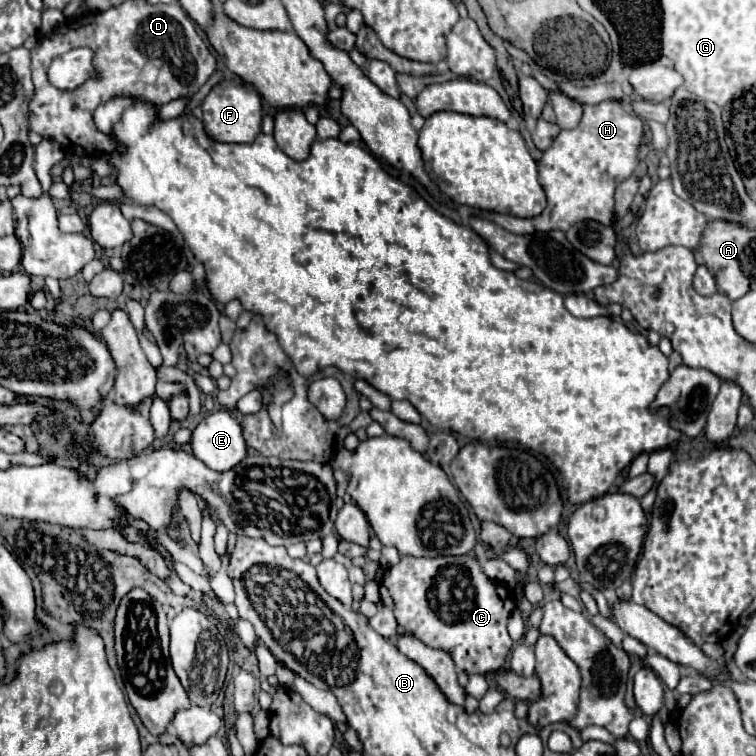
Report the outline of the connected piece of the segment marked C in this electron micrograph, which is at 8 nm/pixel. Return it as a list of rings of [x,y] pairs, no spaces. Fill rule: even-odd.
[[[403,556],[399,564],[385,572],[381,592],[389,594],[397,624],[413,632],[423,644],[451,654],[457,668],[467,674],[493,674],[503,668],[513,646],[507,634],[507,620],[515,608],[515,598],[489,580],[475,556]]]

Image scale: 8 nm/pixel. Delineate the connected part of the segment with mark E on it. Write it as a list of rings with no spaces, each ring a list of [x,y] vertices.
[[[227,410],[203,418],[203,422],[193,430],[191,448],[195,458],[217,472],[231,470],[247,456],[243,428]]]

